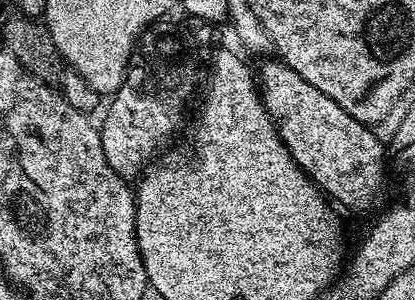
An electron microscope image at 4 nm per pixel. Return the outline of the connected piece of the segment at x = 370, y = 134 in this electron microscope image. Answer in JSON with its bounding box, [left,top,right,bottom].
[257,59,389,209]

